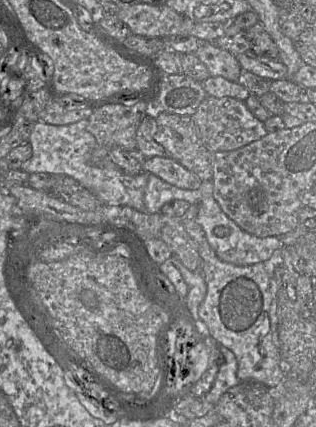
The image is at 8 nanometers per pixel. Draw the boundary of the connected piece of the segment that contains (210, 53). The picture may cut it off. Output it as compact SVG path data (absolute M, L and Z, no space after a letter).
M201 43L194 54L206 66L210 76L220 76L238 82L242 68L230 52L221 49L215 43Z

